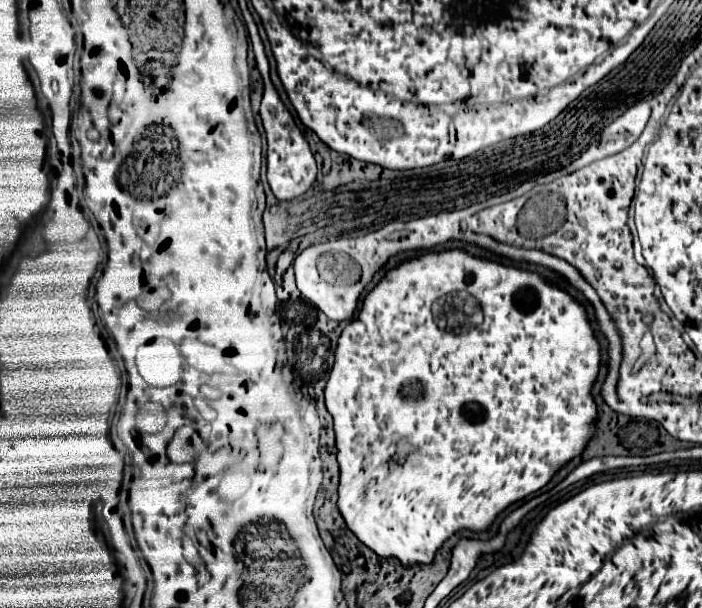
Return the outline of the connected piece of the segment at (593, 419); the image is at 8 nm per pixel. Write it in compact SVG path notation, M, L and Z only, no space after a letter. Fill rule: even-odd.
M461 249L425 253L389 269L381 277L381 281L365 295L361 311L341 331L341 337L335 347L335 363L325 385L325 403L327 411L333 417L337 461L341 469L337 507L347 527L363 545L375 551L375 555L383 559L399 559L403 567L429 565L435 559L437 551L443 547L443 543L455 535L461 535L463 531L488 531L509 505L543 489L555 477L555 473L559 473L571 459L581 455L587 443L593 439L593 435L597 433L599 413L591 389L597 381L599 369L601 347L595 339L585 307L537 271L509 267L485 257L471 255ZM455 291L471 293L483 313L483 323L471 327L465 333L443 331L433 319L433 303L439 297Z

